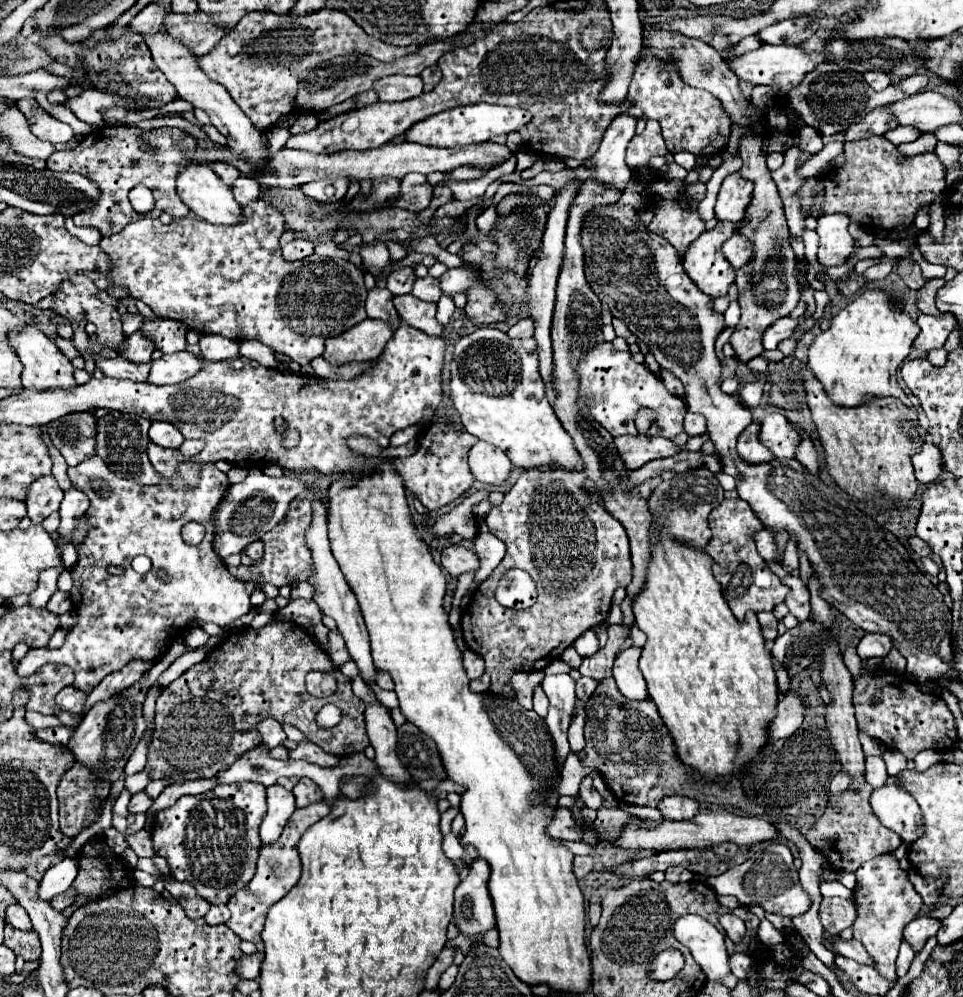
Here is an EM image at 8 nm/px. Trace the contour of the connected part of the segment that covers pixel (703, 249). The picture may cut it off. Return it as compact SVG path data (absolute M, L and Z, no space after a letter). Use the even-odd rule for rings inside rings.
M717 223L711 231L699 235L683 255L685 273L709 297L727 295L729 285L735 281L735 269L723 257L721 247L739 227L743 223Z

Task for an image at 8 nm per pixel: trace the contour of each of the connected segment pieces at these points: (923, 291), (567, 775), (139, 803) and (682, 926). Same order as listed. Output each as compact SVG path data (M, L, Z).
M934 279L927 281L925 287L922 287L917 291L917 309L921 313L927 313L927 315L937 315L937 307L935 307L935 293L945 285L946 281L941 279Z
M571 753L563 765L563 771L561 771L561 781L559 785L551 791L549 799L547 799L547 807L557 807L557 799L561 795L571 795L575 797L579 793L579 785L581 785L581 779L591 775L592 771L596 769L589 769L581 765L581 761L577 759L577 753Z
M139 791L129 801L129 813L145 813L151 807L151 803L153 803L153 799L149 799L143 791Z
M683 915L673 923L673 935L699 963L707 979L717 981L729 973L729 955L723 935L699 915Z

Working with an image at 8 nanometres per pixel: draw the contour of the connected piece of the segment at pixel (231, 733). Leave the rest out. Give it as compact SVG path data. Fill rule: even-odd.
M273 619L269 625L261 629L251 629L251 627L233 629L227 635L227 641L213 647L201 663L187 669L177 681L173 681L159 695L157 715L155 715L155 737L149 747L147 771L151 773L153 779L173 779L175 783L183 783L189 779L215 777L219 771L223 771L223 767L229 767L245 751L261 743L259 731L255 731L255 727L259 719L265 719L265 717L273 717L279 723L289 723L301 729L311 743L319 745L321 749L337 757L347 757L351 753L365 751L365 747L369 747L369 739L365 733L365 719L363 719L365 703L353 695L351 679L341 673L335 673L337 685L339 685L335 695L319 699L319 697L309 695L305 689L305 675L315 669L331 673L329 657L317 645L317 641L311 639L307 631L295 623ZM325 703L335 703L343 713L341 723L333 729L321 729L315 723L315 715Z

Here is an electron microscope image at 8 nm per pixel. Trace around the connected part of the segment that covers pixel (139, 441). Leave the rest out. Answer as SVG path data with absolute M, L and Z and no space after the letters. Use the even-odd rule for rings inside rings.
M111 411L109 415L101 417L97 421L97 455L105 459L105 463L125 479L133 479L143 485L153 485L153 483L163 483L163 477L151 467L145 447L149 443L149 419L139 419L137 415L129 413L119 413Z

